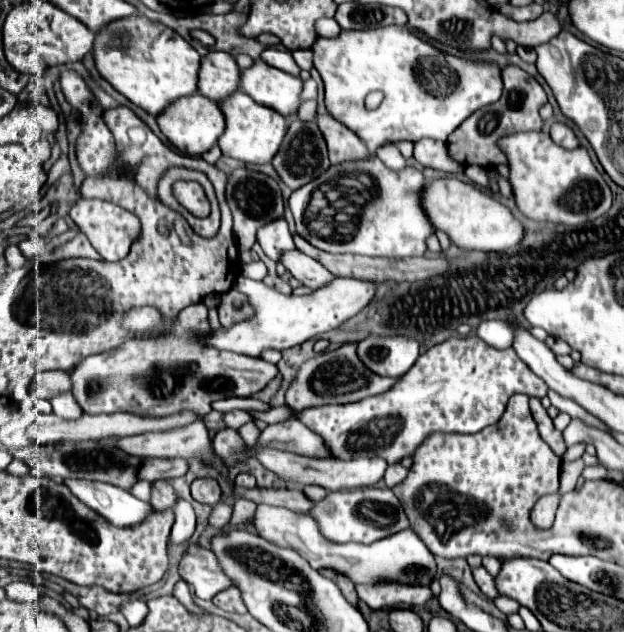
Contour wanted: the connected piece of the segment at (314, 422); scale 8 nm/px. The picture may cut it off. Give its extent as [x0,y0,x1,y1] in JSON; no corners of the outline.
[298,337,548,465]

